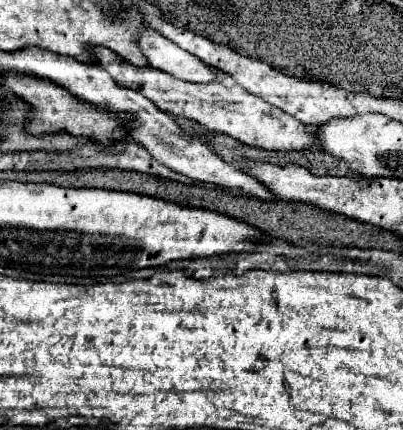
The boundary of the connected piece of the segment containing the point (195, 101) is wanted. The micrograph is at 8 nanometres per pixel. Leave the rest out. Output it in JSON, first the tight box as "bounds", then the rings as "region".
{"bounds":[93,48,319,152],"region":[[[95,48],[93,54],[97,56],[97,64],[111,74],[111,78],[121,84],[123,88],[131,88],[145,98],[149,98],[159,110],[183,116],[187,120],[193,120],[207,130],[227,134],[247,146],[263,148],[263,150],[275,150],[275,152],[303,152],[303,150],[315,150],[319,148],[317,136],[313,132],[307,132],[307,126],[293,118],[291,114],[279,110],[277,106],[271,106],[269,102],[249,94],[241,86],[223,86],[219,82],[211,84],[193,84],[179,80],[171,74],[165,74],[155,68],[137,68],[123,58],[119,58],[115,52],[107,48]]]}

